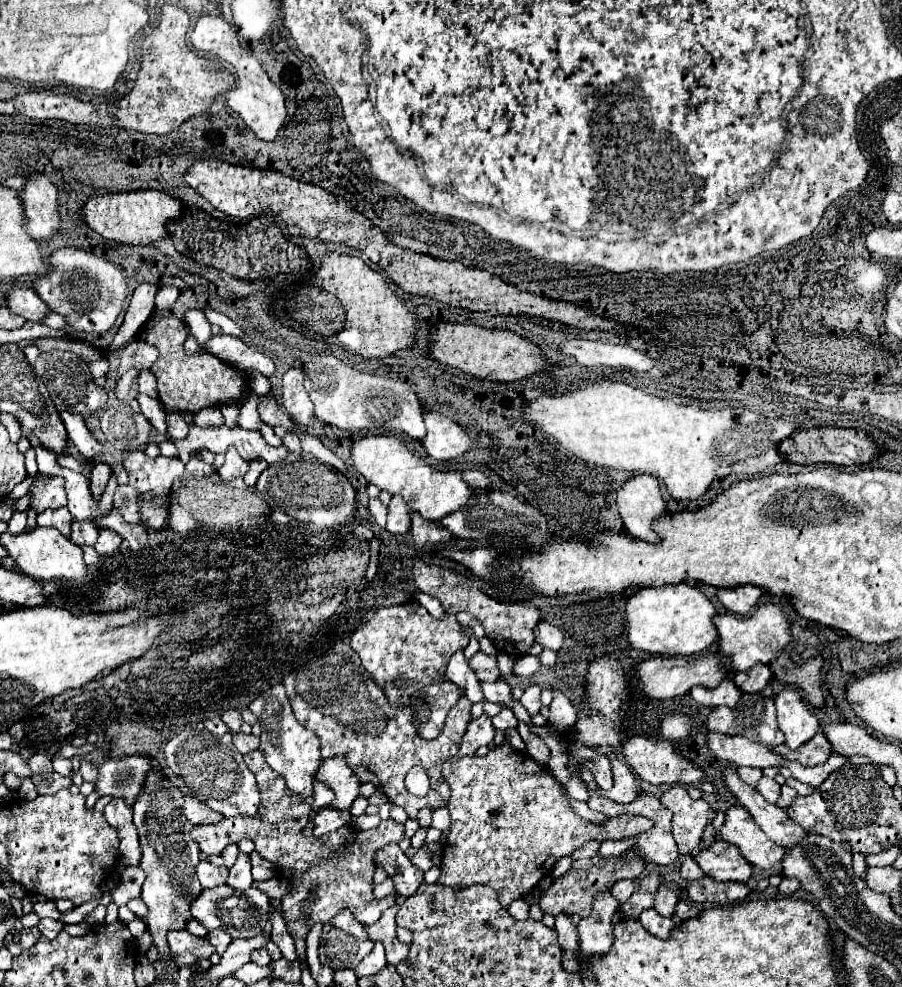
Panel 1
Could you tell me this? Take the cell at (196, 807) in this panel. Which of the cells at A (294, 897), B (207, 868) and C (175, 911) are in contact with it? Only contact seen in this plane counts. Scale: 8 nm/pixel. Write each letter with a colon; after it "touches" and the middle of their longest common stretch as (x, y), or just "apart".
A: touches (209, 824)
B: apart
C: touches (182, 812)

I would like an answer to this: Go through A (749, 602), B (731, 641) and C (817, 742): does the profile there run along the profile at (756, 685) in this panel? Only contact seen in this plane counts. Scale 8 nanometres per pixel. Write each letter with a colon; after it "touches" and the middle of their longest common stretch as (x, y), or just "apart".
A: apart
B: touches (750, 667)
C: apart

